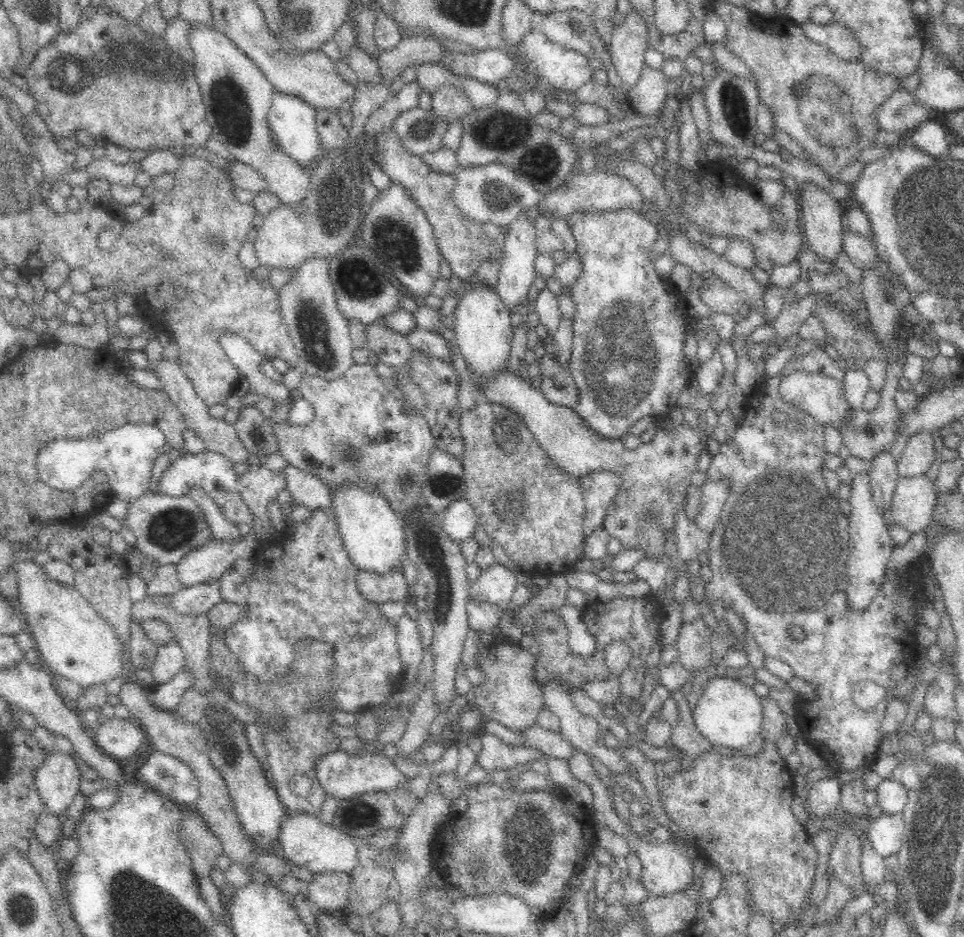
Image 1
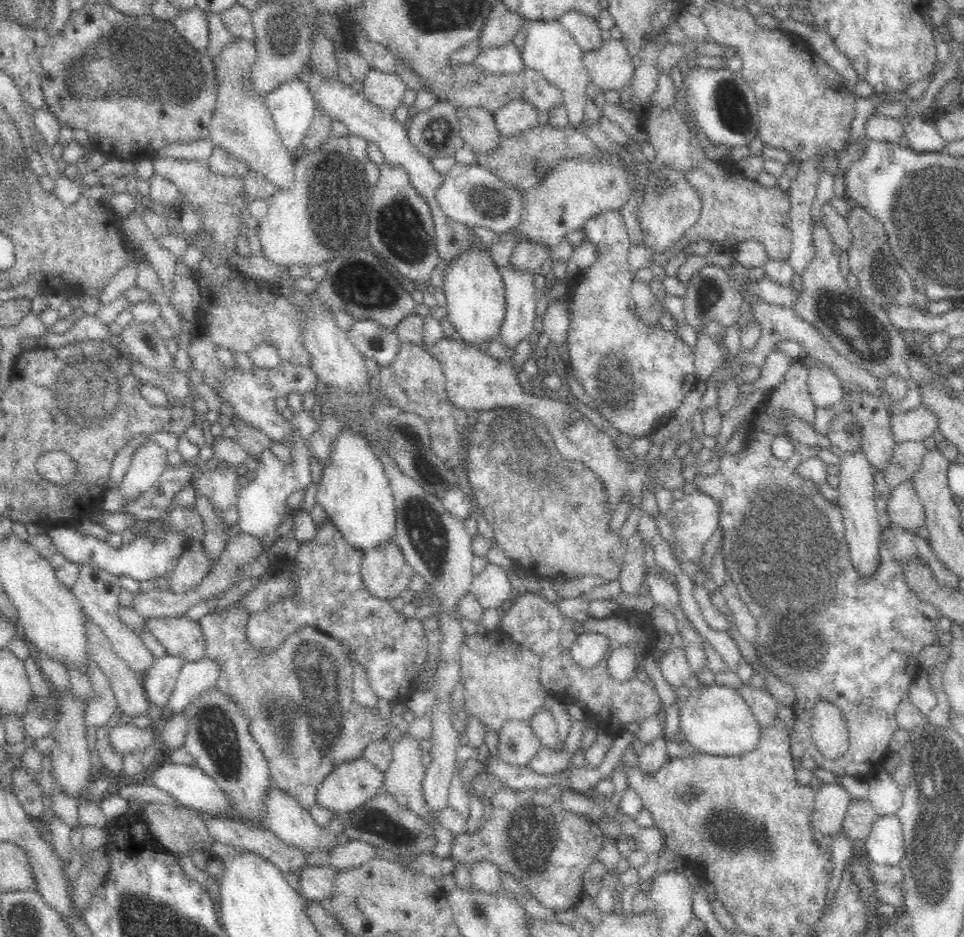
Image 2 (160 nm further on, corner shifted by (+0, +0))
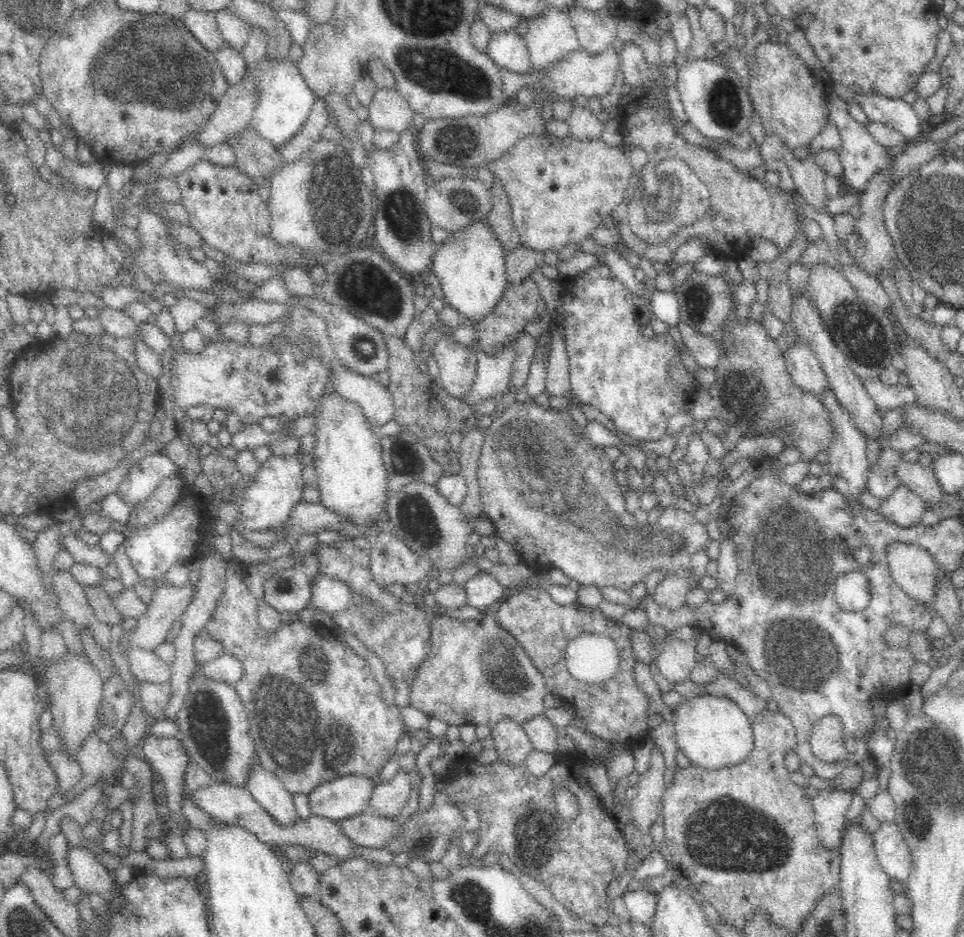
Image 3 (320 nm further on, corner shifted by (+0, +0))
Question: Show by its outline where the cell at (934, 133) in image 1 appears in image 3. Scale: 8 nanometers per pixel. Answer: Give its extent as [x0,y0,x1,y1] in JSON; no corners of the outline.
[854,94,921,143]

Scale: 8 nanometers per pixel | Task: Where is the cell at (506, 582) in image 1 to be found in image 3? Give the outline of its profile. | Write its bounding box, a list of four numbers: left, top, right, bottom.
[464,574,503,611]

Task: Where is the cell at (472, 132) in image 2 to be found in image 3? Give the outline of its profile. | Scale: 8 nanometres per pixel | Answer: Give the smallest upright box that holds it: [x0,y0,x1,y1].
[489,132,637,252]

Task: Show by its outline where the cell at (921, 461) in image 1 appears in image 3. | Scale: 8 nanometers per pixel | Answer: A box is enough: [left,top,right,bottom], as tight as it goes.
[866,446,903,500]

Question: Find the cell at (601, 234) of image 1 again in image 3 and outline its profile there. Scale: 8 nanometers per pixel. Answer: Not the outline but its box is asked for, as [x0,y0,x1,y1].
[561,263,686,443]

